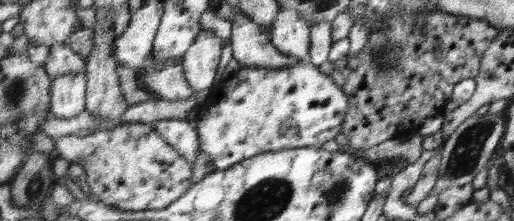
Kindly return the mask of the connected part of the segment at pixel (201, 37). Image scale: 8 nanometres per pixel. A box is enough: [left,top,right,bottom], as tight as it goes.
[181,29,223,92]

